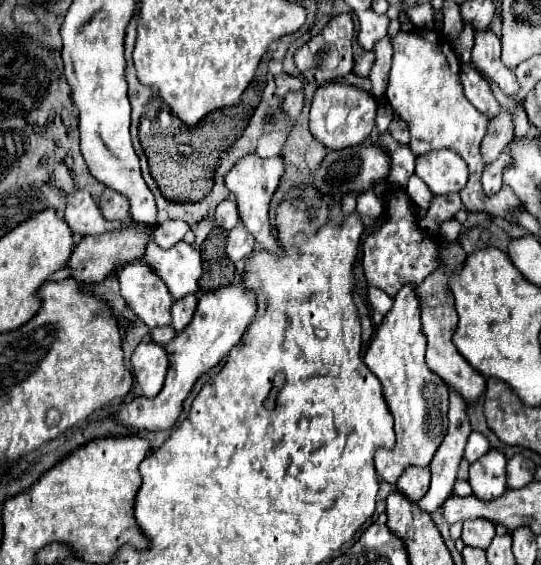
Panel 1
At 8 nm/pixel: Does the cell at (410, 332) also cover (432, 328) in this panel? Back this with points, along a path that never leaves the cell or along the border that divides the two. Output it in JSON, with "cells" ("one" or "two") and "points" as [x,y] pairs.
{"cells":"two","points":[[415,286],[415,294],[420,302],[422,333],[424,333],[427,339],[426,363],[449,387]]}

